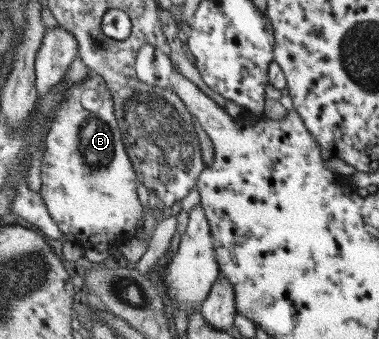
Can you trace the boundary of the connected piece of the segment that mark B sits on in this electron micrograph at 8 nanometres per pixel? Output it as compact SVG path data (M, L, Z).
M93 72L85 82L75 84L65 92L65 98L46 136L40 193L61 231L85 250L131 238L139 228L139 221L143 220L144 206L138 192L138 175L127 153L124 138L118 124L114 96L103 76Z

